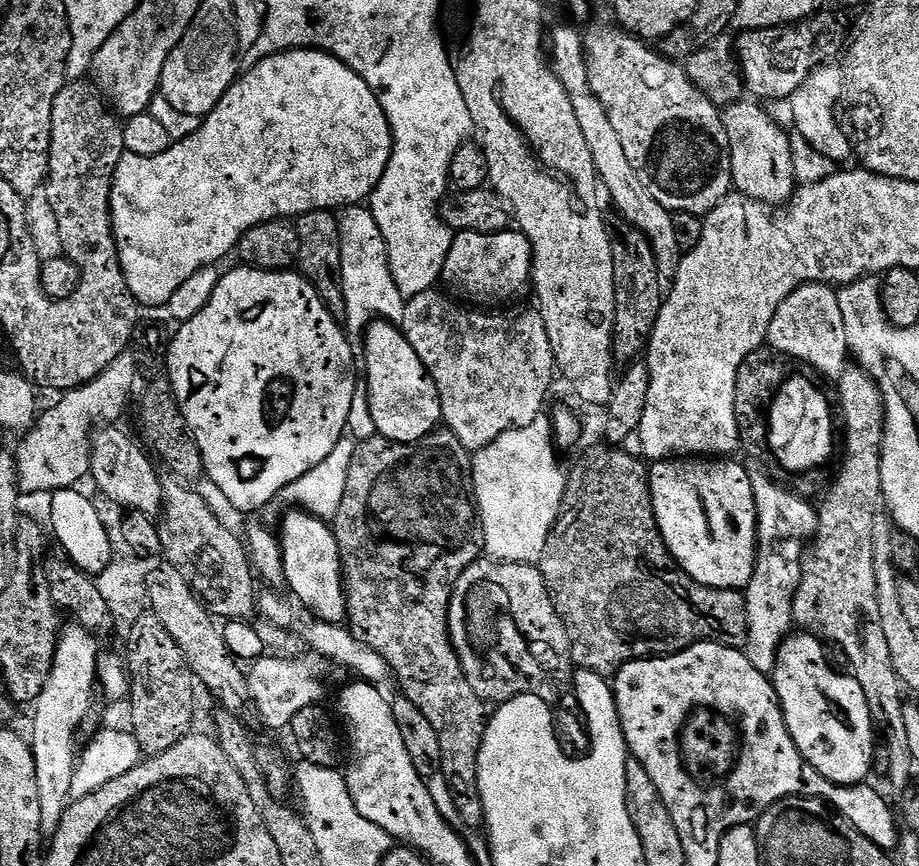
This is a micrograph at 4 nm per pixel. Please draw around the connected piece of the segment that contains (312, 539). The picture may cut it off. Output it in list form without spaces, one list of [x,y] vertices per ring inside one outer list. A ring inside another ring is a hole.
[[[292,510],[284,524],[284,536],[279,537],[279,544],[283,552],[282,576],[288,579],[292,587],[291,595],[313,617],[326,624],[343,625],[346,620],[344,573],[340,570],[340,551],[335,531],[318,516],[305,510]]]

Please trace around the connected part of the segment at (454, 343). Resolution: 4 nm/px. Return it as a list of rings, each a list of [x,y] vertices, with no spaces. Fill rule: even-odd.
[[[436,291],[423,292],[407,301],[402,331],[440,392],[442,420],[447,431],[453,432],[458,442],[475,454],[512,428],[536,423],[545,411],[544,399],[552,388],[552,375],[558,372],[556,354],[539,311],[520,312],[517,316],[487,316],[484,312],[471,312]]]

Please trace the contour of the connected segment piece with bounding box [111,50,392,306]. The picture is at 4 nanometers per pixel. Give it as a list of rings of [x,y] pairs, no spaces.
[[[289,50],[277,52],[251,65],[232,85],[228,93],[218,102],[218,106],[203,121],[197,132],[189,134],[185,140],[177,139],[171,148],[157,156],[133,156],[125,154],[115,175],[111,196],[112,225],[115,228],[117,249],[120,251],[120,269],[128,283],[128,290],[137,305],[167,305],[168,300],[198,270],[219,265],[223,256],[233,255],[240,239],[254,226],[268,220],[281,218],[299,218],[308,212],[340,210],[345,206],[356,206],[367,201],[378,186],[392,153],[392,127],[388,124],[386,114],[370,86],[355,70],[337,60],[335,56],[319,50]]]

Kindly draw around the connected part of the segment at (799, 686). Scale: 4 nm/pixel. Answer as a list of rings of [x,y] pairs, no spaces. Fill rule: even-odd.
[[[796,634],[800,636],[789,635],[787,639],[781,641],[776,654],[776,667],[770,673],[772,687],[776,689],[776,696],[780,700],[780,709],[784,712],[784,721],[788,727],[788,733],[792,735],[792,741],[796,743],[796,749],[804,758],[804,763],[809,769],[812,768],[820,776],[825,776],[829,780],[829,785],[832,786],[855,786],[857,784],[865,783],[869,778],[868,775],[873,775],[873,749],[874,740],[872,742],[872,724],[874,725],[874,717],[871,708],[868,705],[866,694],[863,692],[862,686],[856,681],[855,677],[851,674],[843,676],[840,672],[835,672],[832,669],[832,664],[828,661],[828,656],[824,653],[824,648],[819,639],[811,634]]]

